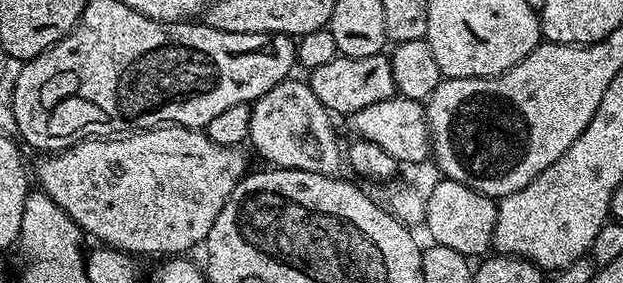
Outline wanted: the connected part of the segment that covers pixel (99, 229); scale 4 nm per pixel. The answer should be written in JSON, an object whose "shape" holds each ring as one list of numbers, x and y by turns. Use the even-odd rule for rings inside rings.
{"shape":[[164,125,111,137,115,139,91,138,95,137,83,137,63,151,44,154,40,158,43,160,33,167,34,178,35,175,39,178,38,190,48,195,90,238,92,235,100,244,135,257,179,257,190,247,198,243,200,246,209,229,213,229,217,213,221,213,225,201,229,201,229,193,233,193,239,180,249,171,239,147,217,145,206,130,194,127]]}

